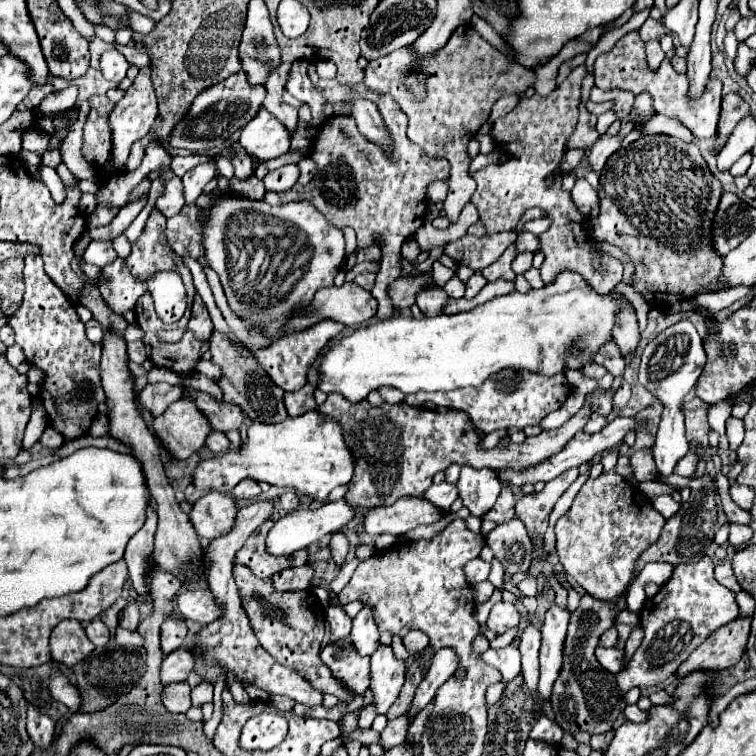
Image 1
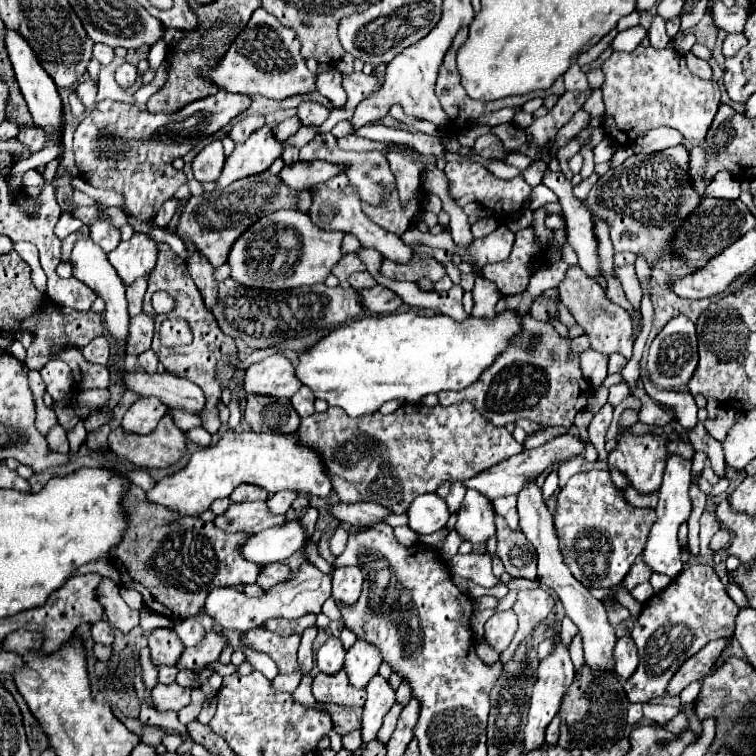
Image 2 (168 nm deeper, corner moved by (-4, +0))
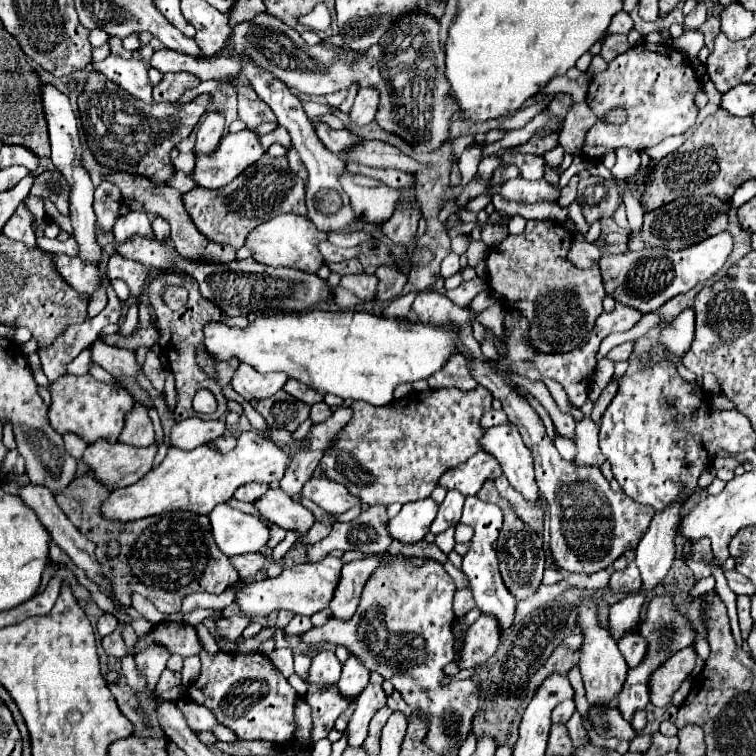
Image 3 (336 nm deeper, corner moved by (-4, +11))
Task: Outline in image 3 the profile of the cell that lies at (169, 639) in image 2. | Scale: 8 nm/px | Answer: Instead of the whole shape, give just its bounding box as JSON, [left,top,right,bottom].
[135,644,171,688]

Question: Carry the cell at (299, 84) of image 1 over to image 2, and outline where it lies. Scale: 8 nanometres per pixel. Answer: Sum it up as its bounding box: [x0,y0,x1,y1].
[297,101,329,127]

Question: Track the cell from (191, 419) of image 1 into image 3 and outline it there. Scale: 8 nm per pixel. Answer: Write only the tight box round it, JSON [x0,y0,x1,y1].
[83,440,159,488]

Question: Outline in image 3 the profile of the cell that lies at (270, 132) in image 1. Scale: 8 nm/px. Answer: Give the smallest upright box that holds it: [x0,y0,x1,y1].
[191,128,265,188]

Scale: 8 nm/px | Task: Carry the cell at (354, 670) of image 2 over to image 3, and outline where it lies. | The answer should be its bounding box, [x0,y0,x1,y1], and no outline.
[337,656,369,700]

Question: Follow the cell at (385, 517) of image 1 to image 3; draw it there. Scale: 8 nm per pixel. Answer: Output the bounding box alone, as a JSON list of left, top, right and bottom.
[301,476,361,514]

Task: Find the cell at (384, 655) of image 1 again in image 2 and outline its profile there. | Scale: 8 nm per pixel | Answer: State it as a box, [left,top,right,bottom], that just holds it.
[361,675,395,743]

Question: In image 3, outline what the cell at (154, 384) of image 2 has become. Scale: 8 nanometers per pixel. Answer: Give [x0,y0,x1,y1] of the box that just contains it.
[91,340,143,378]

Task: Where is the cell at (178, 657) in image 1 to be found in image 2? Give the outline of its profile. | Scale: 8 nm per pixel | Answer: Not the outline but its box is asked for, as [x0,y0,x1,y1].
[177,631,227,671]

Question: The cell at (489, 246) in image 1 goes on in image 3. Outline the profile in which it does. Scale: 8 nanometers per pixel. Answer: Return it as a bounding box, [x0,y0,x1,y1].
[481,224,509,248]

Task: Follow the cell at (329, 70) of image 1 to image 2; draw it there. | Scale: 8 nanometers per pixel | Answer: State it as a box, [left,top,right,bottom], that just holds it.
[317,69,347,107]

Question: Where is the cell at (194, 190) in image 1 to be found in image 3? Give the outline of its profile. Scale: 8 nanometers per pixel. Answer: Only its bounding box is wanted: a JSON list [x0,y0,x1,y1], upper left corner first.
[195,112,225,156]

